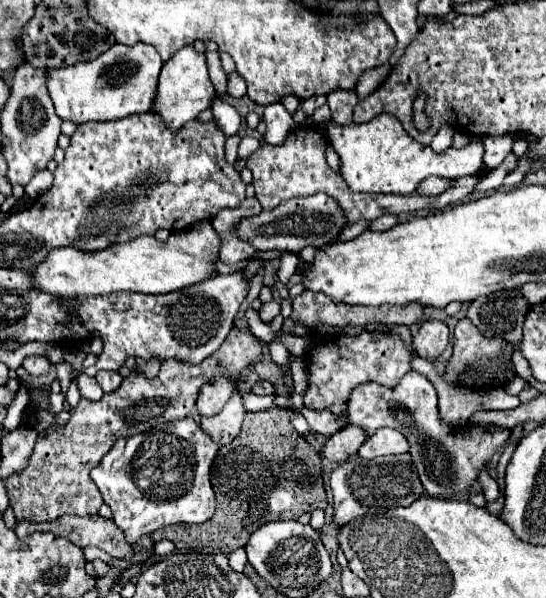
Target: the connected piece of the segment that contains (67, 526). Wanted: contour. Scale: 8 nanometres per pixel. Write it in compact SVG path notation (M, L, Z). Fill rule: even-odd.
M64 515L50 523L34 523L34 521L18 521L16 535L26 537L36 531L52 531L58 537L68 539L78 547L96 545L114 559L128 559L134 553L134 547L126 541L124 531L114 525L112 519L104 519L100 515Z

